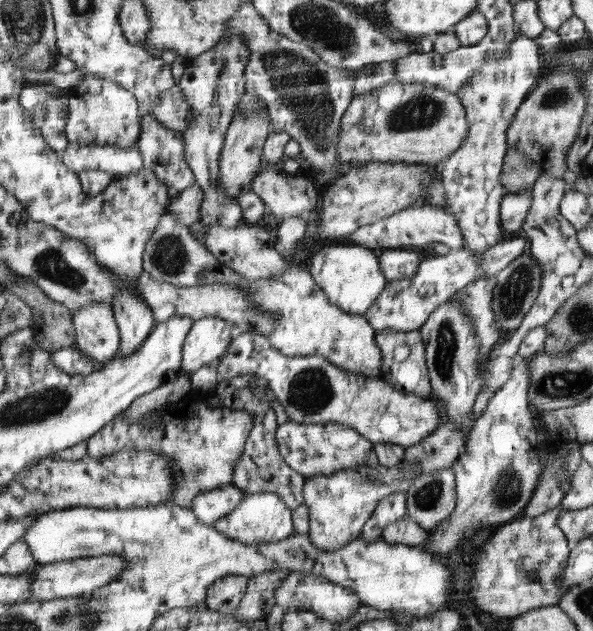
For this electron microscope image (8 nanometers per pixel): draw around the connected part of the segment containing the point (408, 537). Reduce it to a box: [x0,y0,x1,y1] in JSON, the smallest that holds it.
[382,515,430,547]

